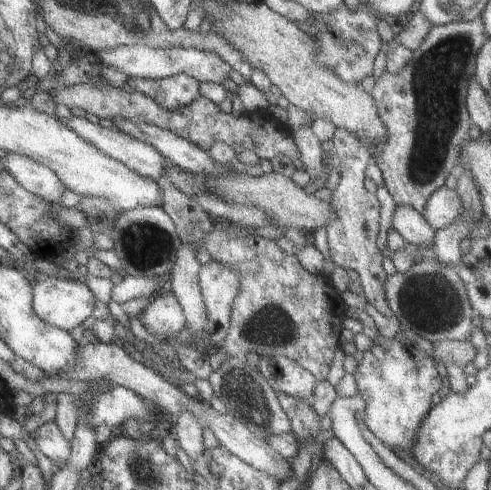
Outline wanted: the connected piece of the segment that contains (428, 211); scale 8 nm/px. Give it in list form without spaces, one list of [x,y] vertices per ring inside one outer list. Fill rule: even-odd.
[[[441,186],[427,198],[421,216],[434,231],[449,226],[461,214],[461,202],[455,191]]]

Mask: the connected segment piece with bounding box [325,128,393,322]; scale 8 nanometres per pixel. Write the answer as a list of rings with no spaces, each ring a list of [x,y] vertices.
[[[343,128],[335,129],[326,146],[329,157],[337,166],[341,176],[337,184],[332,186],[330,195],[331,208],[335,210],[335,218],[325,226],[326,242],[329,258],[334,266],[344,269],[353,276],[361,286],[361,296],[373,306],[379,314],[391,319],[391,310],[385,302],[383,282],[386,274],[381,267],[381,253],[377,250],[377,228],[379,228],[379,204],[373,193],[363,189],[364,170],[370,159],[369,140],[359,140],[359,136],[351,134]]]

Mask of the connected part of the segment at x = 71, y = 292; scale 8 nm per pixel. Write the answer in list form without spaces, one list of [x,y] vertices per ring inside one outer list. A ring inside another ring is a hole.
[[[40,279],[31,286],[31,308],[45,324],[69,331],[93,312],[93,294],[79,280]]]

